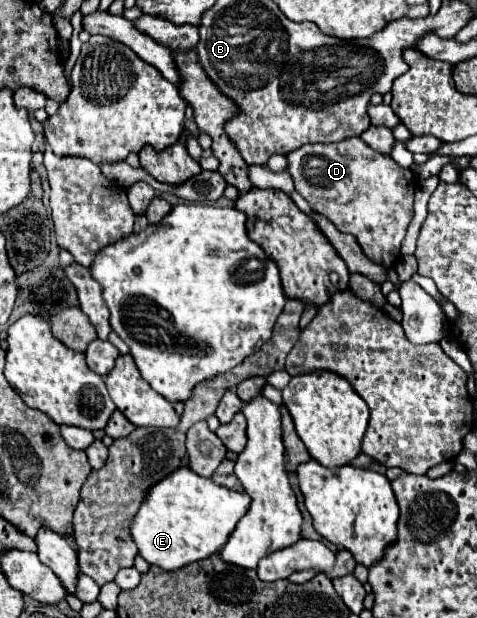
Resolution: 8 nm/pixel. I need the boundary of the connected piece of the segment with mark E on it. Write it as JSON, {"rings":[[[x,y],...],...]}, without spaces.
{"rings":[[[178,468],[146,494],[132,524],[132,538],[148,564],[160,566],[162,570],[178,570],[218,554],[248,506],[248,494],[218,486],[210,478],[196,476],[190,468]]]}

